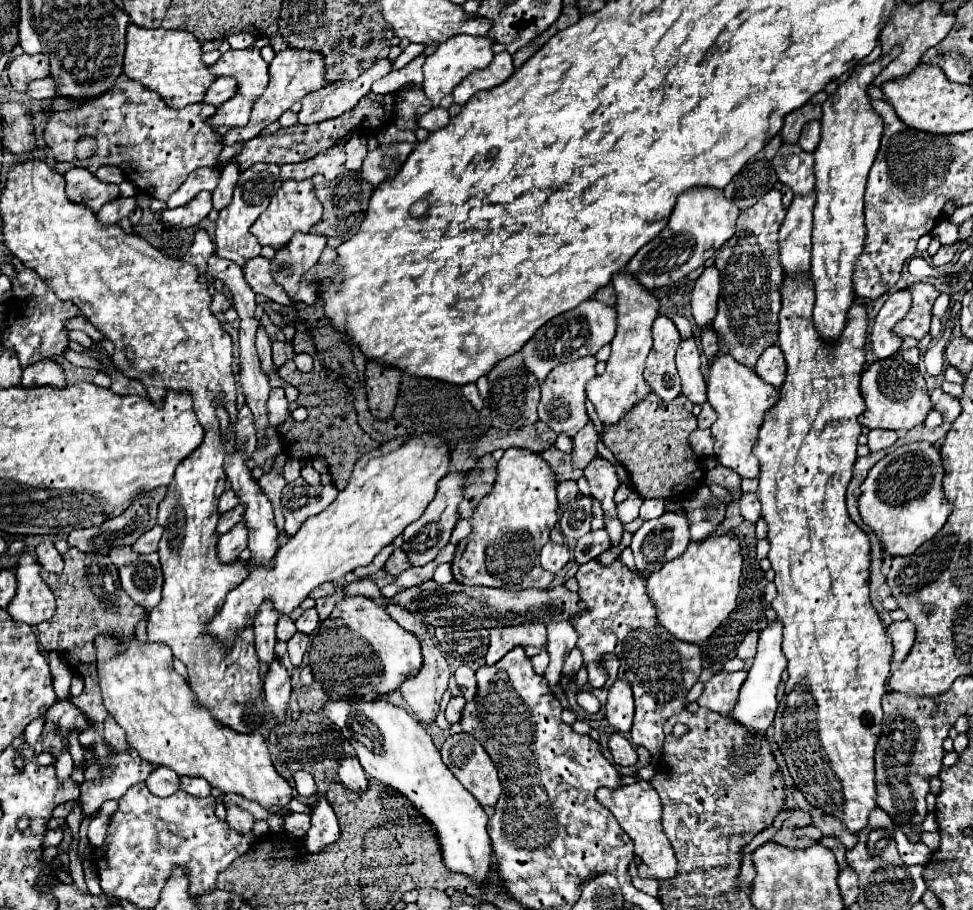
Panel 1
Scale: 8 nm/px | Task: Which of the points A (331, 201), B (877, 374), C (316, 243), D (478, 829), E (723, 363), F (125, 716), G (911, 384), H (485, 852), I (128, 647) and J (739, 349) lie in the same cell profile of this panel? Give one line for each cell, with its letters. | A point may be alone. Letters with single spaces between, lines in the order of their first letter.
A
B G
C
D H
E
F I
J

